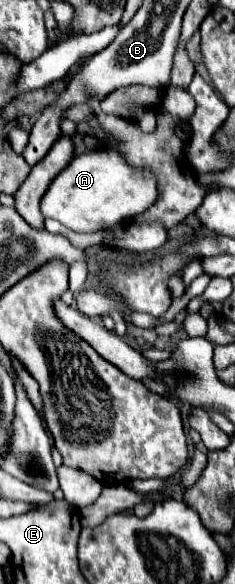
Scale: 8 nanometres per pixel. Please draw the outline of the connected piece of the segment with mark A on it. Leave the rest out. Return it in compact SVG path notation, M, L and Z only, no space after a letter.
M87 150L57 174L41 200L41 212L45 218L55 218L75 232L99 232L145 212L155 198L157 184L151 174L131 170L117 150Z

